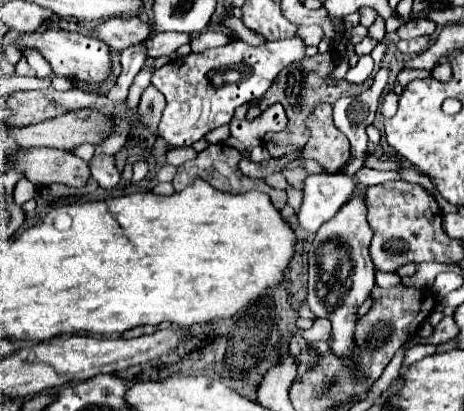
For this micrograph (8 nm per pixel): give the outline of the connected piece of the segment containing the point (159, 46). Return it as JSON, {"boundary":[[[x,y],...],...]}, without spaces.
{"boundary":[[[159,33],[157,37],[153,37],[153,41],[147,41],[147,49],[149,49],[149,57],[163,57],[163,55],[173,55],[181,45],[189,43],[191,35],[189,33]]]}

